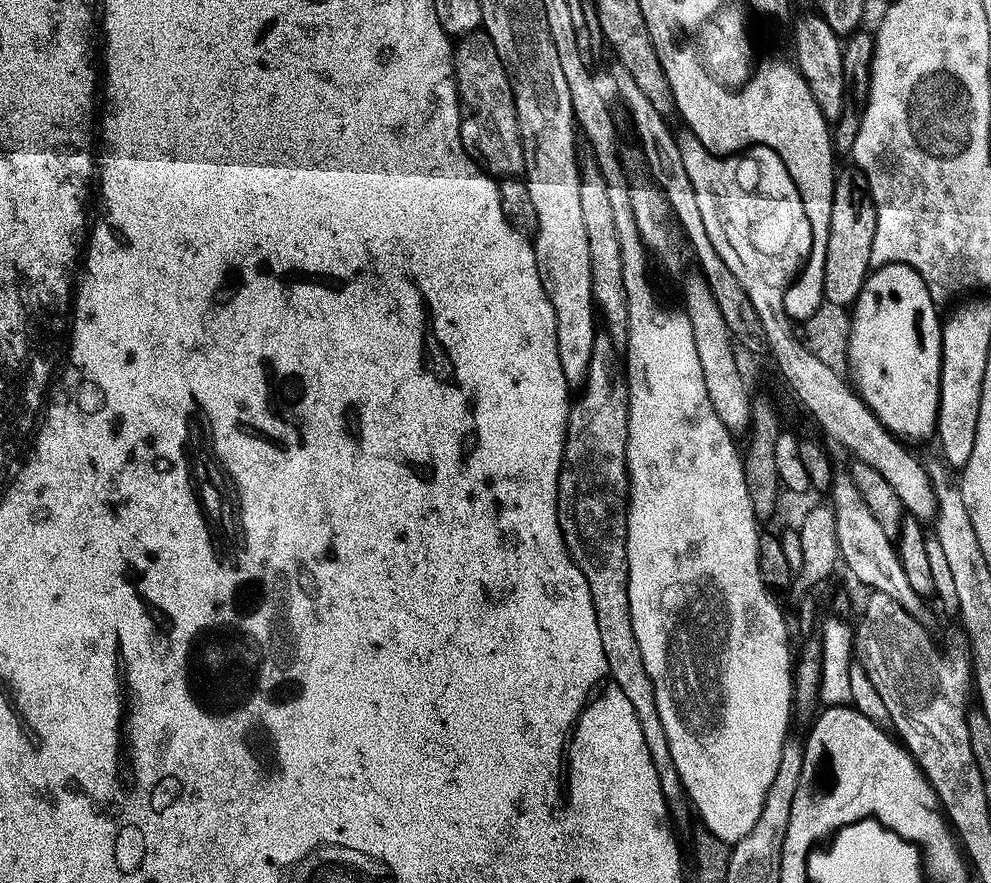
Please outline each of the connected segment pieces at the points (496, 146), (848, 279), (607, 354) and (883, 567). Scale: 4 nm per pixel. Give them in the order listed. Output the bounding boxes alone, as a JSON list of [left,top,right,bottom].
[[452,30,524,177],[822,166,876,309],[556,335,690,822],[830,471,928,621]]

